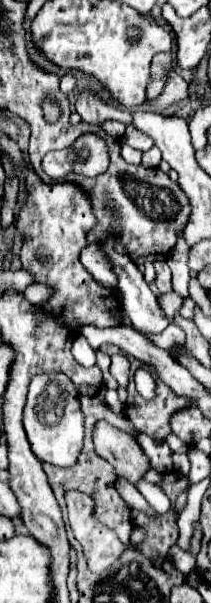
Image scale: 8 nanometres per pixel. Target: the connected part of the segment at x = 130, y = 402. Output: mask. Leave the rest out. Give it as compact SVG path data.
M130 358L131 380L127 387L128 398L125 404L125 414L135 426L137 432L143 432L151 436L153 440L165 440L167 438L167 424L171 416L177 410L183 410L189 406L189 400L181 400L165 388L165 384L154 375L157 388L155 388L155 398L153 400L143 400L135 389L133 374L141 367L141 363L134 358Z

